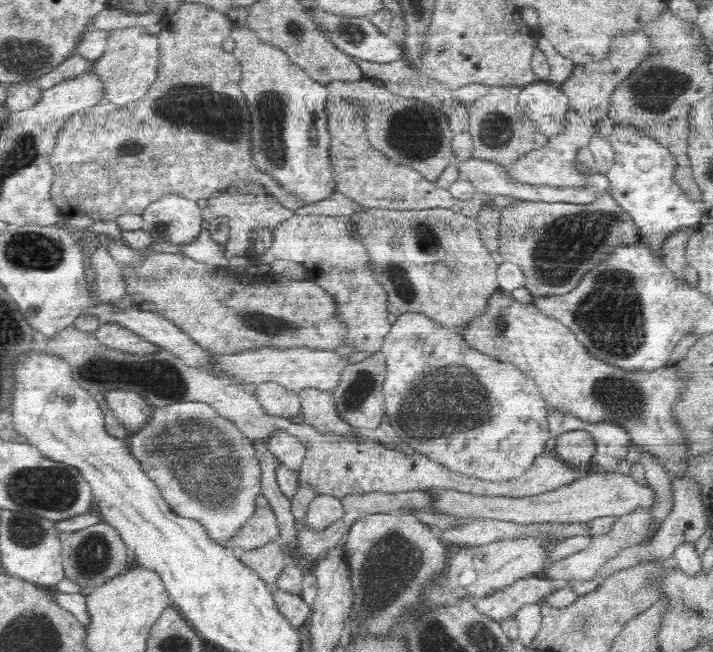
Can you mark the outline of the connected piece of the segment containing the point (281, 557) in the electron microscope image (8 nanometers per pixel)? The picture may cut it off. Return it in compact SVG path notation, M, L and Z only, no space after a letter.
M279 540L269 542L260 548L240 551L238 554L241 561L257 572L259 577L271 587L274 587L274 583L284 567L291 564Z

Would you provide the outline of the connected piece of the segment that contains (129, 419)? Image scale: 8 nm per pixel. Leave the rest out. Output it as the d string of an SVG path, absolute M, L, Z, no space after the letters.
M126 390L102 391L111 412L129 433L138 433L148 424L157 408L148 404L142 396Z

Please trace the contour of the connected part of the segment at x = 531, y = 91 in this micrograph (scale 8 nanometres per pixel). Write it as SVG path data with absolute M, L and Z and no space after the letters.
M536 80L521 87L520 108L536 123L537 129L548 138L562 132L568 112L568 96L557 84Z

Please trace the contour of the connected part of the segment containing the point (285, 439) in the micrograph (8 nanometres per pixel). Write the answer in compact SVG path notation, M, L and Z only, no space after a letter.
M279 431L271 435L270 439L266 439L266 443L268 450L280 463L295 471L300 469L306 448L296 437L284 431Z

